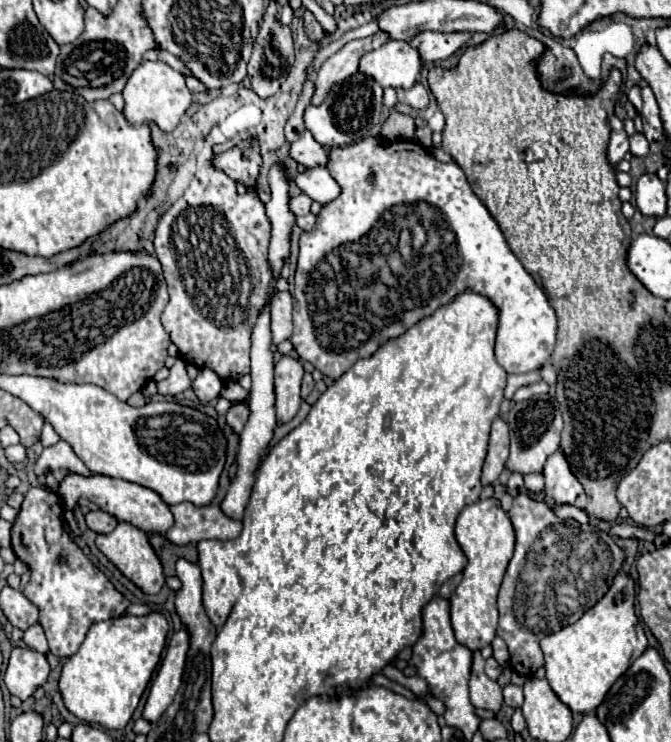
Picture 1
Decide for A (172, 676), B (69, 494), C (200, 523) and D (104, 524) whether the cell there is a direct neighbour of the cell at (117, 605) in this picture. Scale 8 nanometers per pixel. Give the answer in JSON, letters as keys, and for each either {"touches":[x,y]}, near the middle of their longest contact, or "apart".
{"A":"apart","B":{"touches":[61,499]},"C":"apart","D":"apart"}

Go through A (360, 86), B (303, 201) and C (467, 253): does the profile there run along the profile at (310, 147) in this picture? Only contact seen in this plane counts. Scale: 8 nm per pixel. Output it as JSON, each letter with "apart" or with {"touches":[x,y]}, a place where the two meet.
{"A":{"touches":[316,139]},"B":"apart","C":{"touches":[327,157]}}

